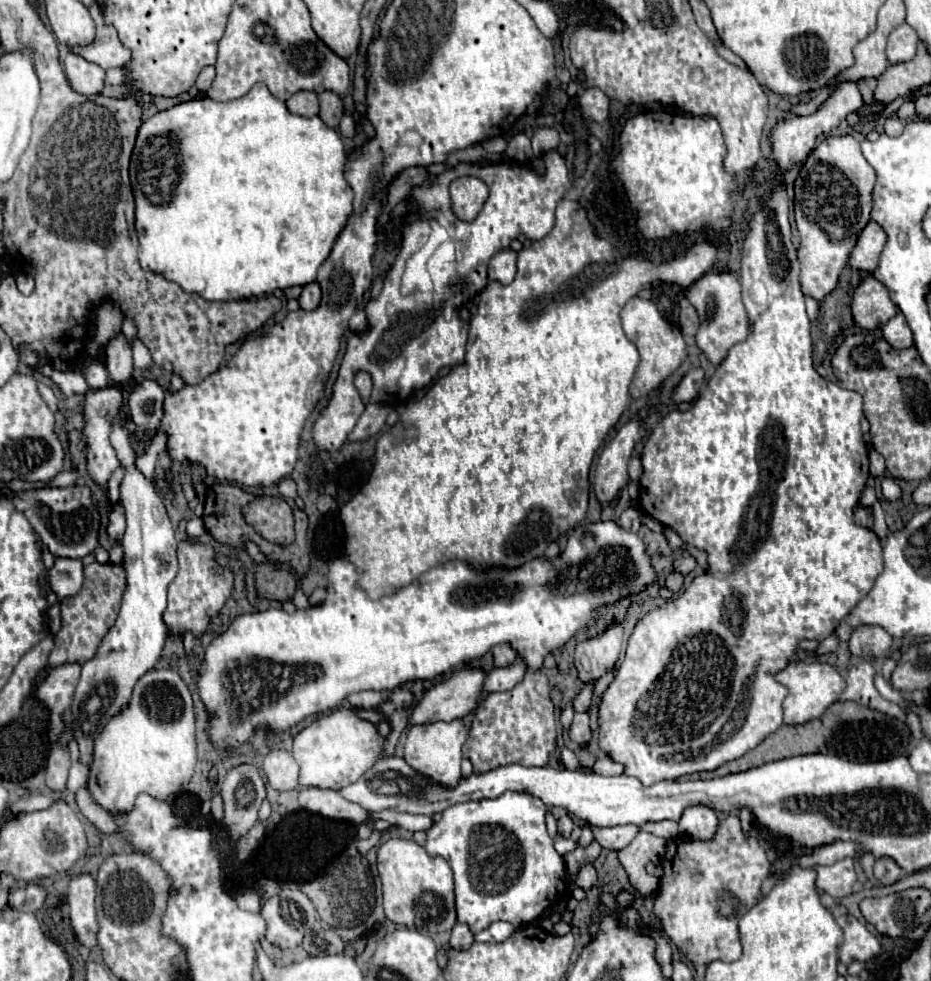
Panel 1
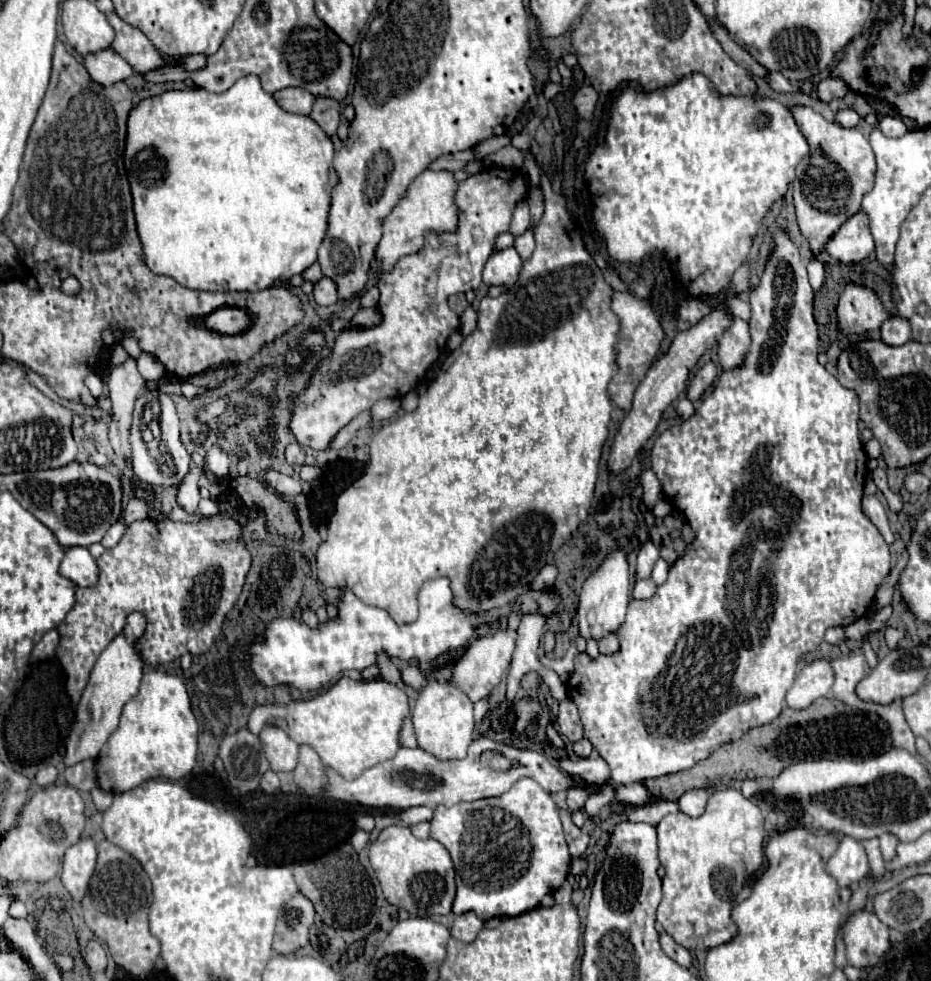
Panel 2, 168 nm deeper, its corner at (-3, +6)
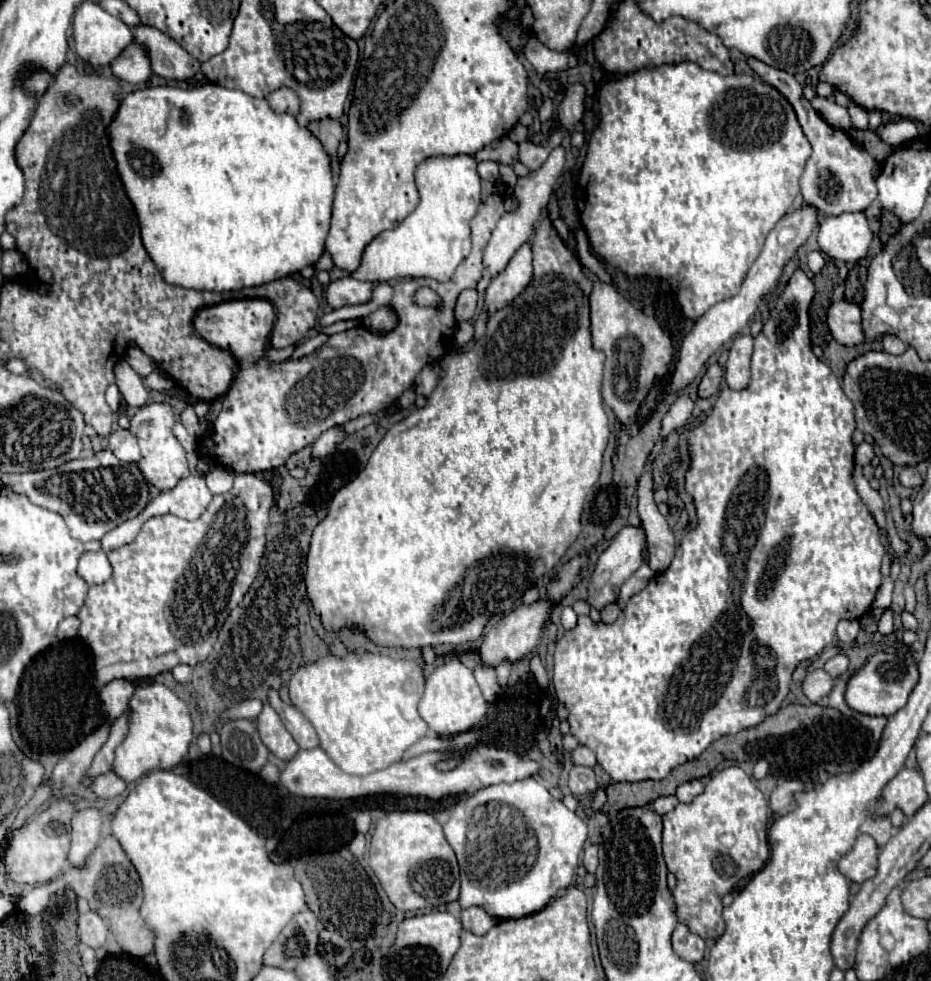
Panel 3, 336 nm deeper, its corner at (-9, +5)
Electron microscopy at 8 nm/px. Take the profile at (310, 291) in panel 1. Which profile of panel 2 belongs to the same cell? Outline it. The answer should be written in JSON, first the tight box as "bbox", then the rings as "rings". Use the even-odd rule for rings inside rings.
{"bbox":[313,277,339,305],"rings":[[[323,277],[321,281],[317,281],[313,293],[315,293],[315,301],[319,305],[335,305],[339,301],[339,297],[337,297],[337,285],[329,277]]]}

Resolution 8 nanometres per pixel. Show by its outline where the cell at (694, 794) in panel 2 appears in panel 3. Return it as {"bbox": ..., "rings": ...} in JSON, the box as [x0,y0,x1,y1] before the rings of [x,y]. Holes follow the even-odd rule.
{"bbox":[675,780,705,804],"rings":[[[691,780],[691,782],[681,784],[681,786],[677,788],[675,796],[677,796],[679,802],[687,804],[687,802],[693,802],[693,800],[703,792],[703,790],[705,790],[705,784],[703,784],[701,780]]]}

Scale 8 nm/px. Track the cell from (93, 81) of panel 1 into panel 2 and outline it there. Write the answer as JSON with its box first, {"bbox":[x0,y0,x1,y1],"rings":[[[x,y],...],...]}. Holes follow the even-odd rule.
{"bbox":[85,49,135,85],"rings":[[[103,49],[101,53],[91,53],[89,57],[85,57],[85,69],[93,77],[93,81],[101,85],[113,85],[135,73],[133,67],[113,49]]]}

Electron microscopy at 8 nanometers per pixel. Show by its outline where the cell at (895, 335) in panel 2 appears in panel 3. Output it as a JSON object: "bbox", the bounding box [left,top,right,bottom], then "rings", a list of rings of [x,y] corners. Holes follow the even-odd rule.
{"bbox":[883,334,907,354],"rings":[[[883,334],[883,348],[889,354],[903,354],[907,350],[907,346],[895,334]]]}

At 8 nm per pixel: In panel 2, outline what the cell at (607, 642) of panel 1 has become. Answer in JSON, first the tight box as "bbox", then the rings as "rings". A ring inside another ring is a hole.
{"bbox":[577,541,629,639],"rings":[[[619,541],[619,547],[613,549],[583,583],[577,615],[579,615],[579,631],[585,639],[591,637],[601,639],[605,633],[615,633],[625,621],[629,603],[629,561],[623,547],[625,541]]]}

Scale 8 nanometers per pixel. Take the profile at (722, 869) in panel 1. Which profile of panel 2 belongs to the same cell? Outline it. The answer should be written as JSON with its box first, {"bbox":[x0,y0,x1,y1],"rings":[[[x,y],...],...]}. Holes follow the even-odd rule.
{"bbox":[657,789,765,949],"rings":[[[723,789],[709,795],[707,807],[699,817],[689,817],[685,813],[665,815],[659,825],[659,861],[665,867],[663,877],[663,901],[657,909],[657,923],[687,949],[711,949],[737,933],[731,921],[731,909],[735,905],[735,895],[741,891],[745,881],[755,873],[763,863],[765,847],[765,827],[763,813],[755,801],[743,797],[737,789]]]}

